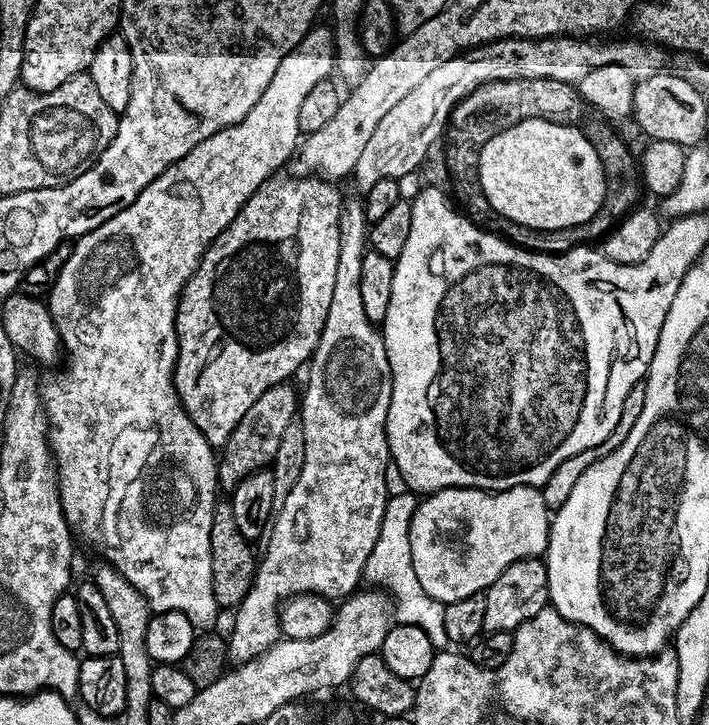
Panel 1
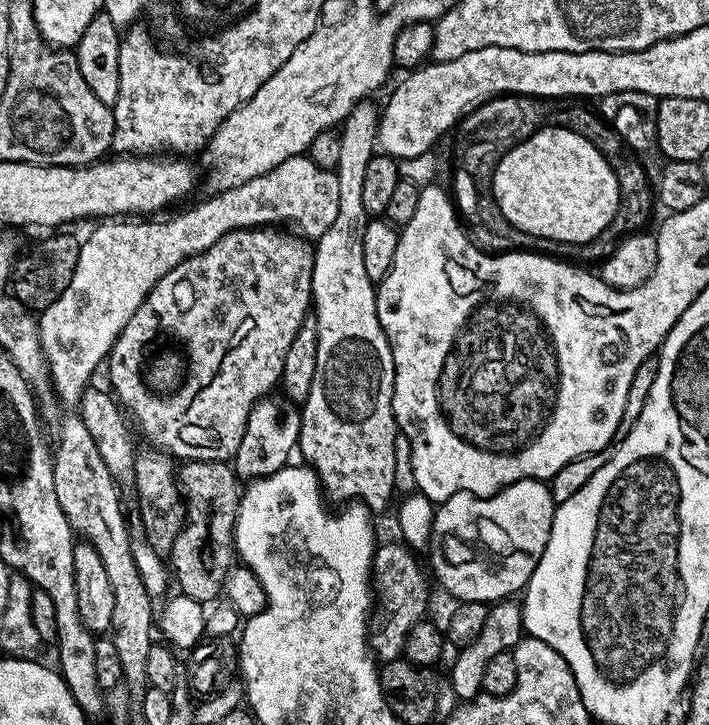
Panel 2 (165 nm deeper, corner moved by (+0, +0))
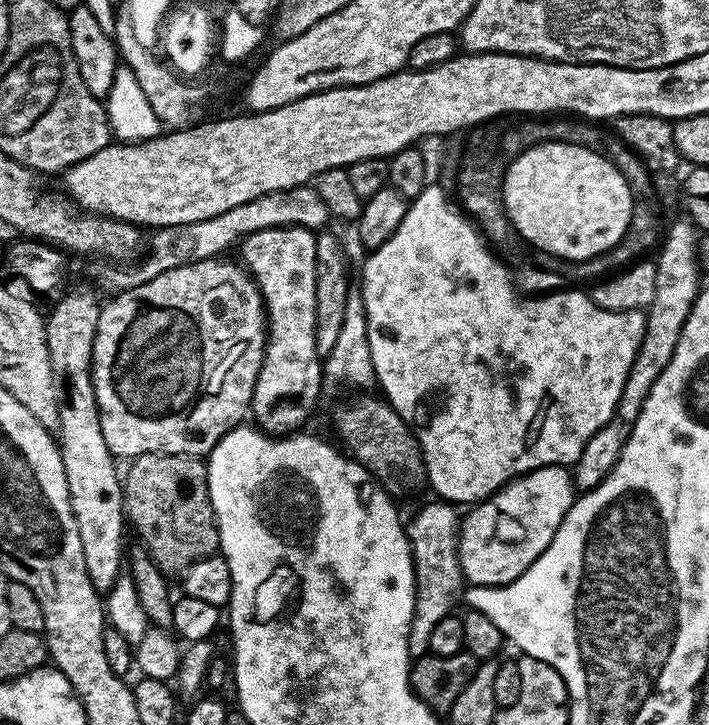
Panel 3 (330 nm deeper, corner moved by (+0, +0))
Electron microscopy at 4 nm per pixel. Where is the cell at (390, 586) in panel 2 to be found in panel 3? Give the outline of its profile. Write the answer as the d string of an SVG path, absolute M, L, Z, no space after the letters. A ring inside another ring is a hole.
M451 503L428 504L416 516L416 536L420 539L414 548L416 566L416 613L412 619L412 633L408 639L408 649L413 658L429 655L430 633L442 618L446 618L455 608L456 595L460 587L465 587L464 571L460 569L460 555L456 553L461 513Z

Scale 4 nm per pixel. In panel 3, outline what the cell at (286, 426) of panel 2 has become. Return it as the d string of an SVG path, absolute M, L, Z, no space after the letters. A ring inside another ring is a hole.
M282 226L251 232L238 245L239 259L260 288L268 340L262 370L254 386L250 416L255 427L277 438L296 434L312 416L320 396L322 358L316 349L314 322L314 258L317 233L302 226Z

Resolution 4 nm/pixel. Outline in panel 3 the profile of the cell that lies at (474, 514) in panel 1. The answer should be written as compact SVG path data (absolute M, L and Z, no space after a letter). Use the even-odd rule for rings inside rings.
M551 464L515 480L499 488L487 500L479 501L467 509L461 519L456 553L460 555L460 569L464 571L464 579L469 585L485 588L498 588L514 582L529 568L531 564L550 546L558 526L562 526L562 518L570 510L574 499L572 474L567 467Z

